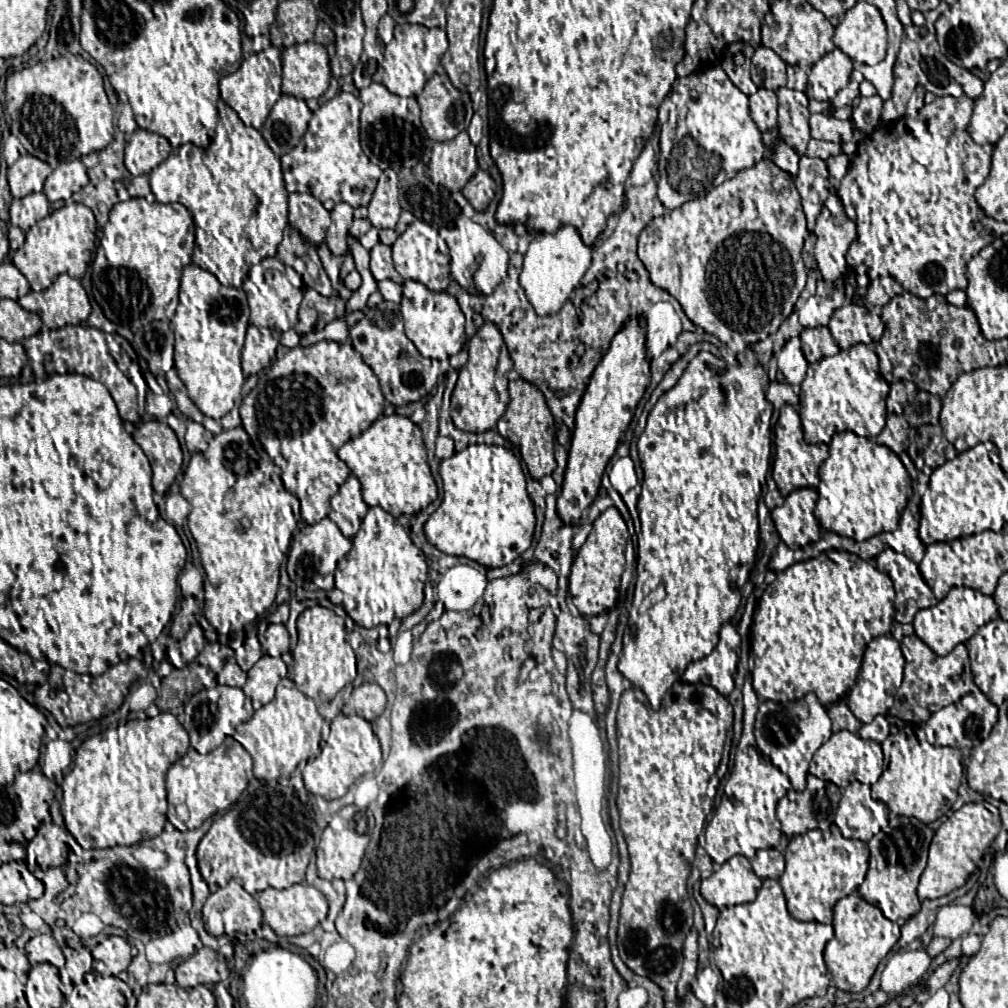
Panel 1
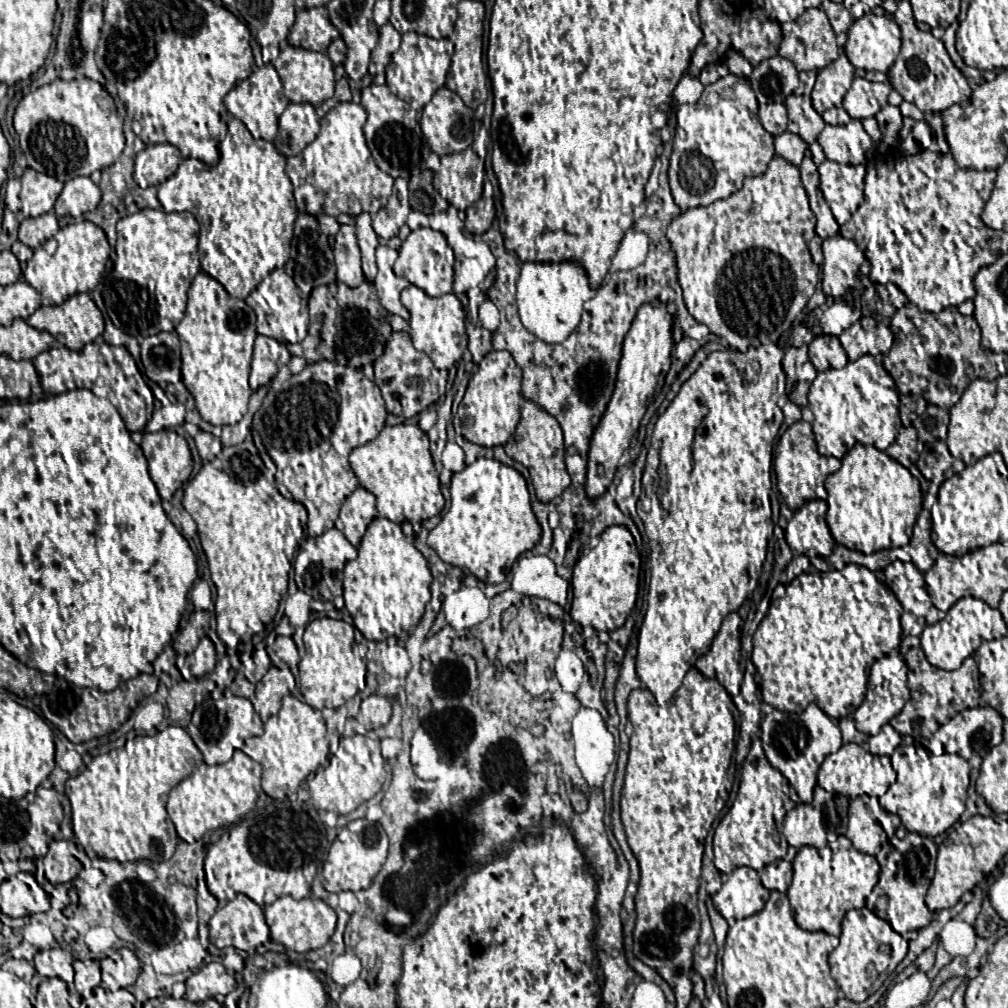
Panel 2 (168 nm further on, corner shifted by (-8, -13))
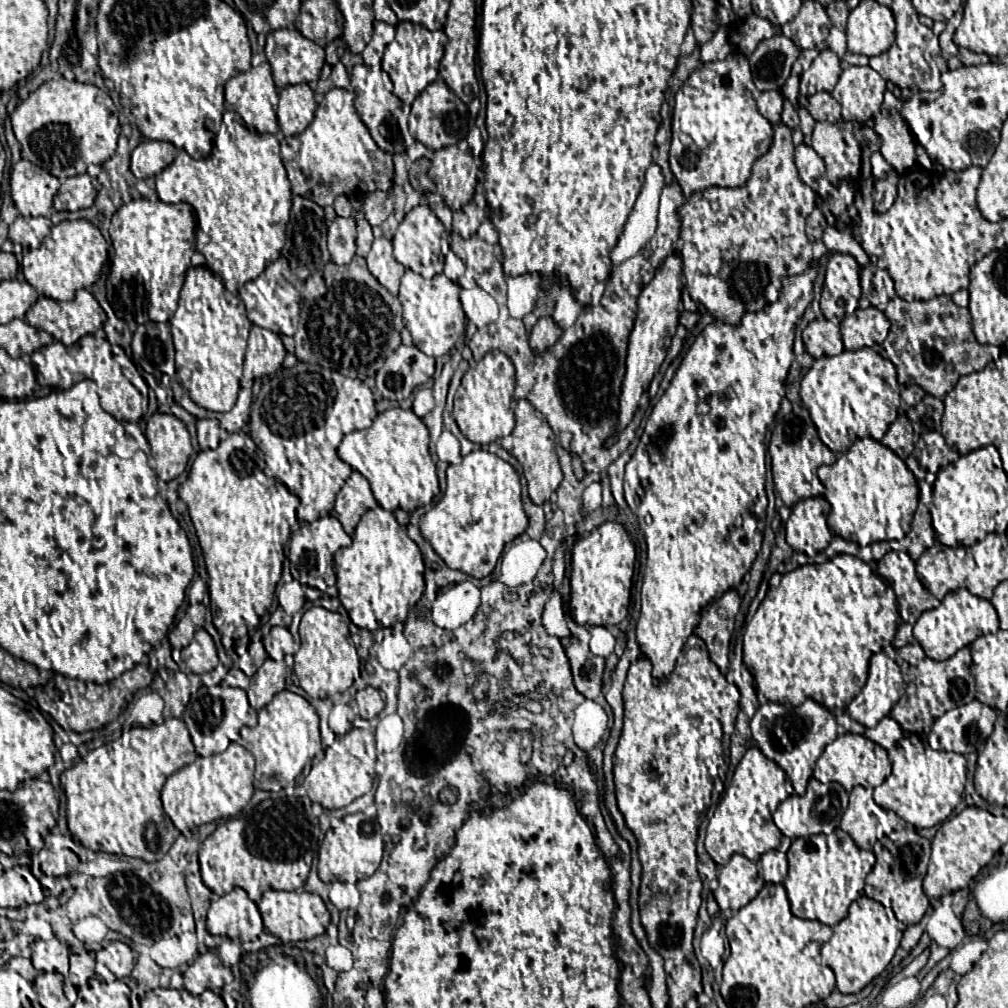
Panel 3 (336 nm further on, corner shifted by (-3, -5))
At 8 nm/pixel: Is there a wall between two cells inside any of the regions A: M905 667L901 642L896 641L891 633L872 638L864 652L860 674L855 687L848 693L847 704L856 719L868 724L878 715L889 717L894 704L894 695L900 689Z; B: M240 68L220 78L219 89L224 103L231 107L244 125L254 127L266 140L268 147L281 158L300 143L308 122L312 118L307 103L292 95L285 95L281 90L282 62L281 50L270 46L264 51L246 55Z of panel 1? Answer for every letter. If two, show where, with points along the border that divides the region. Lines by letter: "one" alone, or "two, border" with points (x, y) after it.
A: one
B: two, border (283, 94), (275, 101), (259, 130)

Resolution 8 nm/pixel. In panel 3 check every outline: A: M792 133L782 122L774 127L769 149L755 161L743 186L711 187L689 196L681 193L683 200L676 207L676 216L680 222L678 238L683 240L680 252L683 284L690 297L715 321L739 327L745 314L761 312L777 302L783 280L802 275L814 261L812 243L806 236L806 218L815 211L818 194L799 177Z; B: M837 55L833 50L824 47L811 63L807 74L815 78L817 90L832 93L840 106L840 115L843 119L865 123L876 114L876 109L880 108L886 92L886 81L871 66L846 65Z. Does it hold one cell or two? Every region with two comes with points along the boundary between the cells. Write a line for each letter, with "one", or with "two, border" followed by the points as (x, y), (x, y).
A: one
B: two, border (845, 64), (838, 78), (832, 92)

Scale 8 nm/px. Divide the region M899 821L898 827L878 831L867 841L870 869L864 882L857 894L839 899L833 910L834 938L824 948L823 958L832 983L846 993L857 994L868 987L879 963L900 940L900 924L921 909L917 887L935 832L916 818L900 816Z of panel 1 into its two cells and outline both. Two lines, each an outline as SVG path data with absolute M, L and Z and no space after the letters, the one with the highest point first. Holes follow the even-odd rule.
M900 816L899 821L898 827L888 827L884 831L878 831L867 841L870 850L870 869L866 872L857 894L868 903L876 905L889 921L901 924L921 909L922 901L918 898L917 887L921 873L927 865L928 847L935 832L928 827L928 824L916 818Z
M860 894L848 895L836 903L833 910L833 929L834 938L828 941L824 948L824 961L826 968L831 974L832 983L837 989L846 993L860 993L868 987L872 976L876 972L879 963L886 956L889 956L896 942L900 940L901 925L900 923L889 921L876 905L868 903Z

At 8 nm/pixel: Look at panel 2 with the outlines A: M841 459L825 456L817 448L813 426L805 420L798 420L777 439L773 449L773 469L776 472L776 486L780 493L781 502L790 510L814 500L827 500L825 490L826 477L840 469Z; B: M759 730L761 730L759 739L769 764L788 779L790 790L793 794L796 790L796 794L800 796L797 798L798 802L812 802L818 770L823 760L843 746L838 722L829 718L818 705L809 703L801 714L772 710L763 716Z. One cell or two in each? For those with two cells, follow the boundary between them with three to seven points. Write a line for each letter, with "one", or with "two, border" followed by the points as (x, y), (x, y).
A: one
B: one

